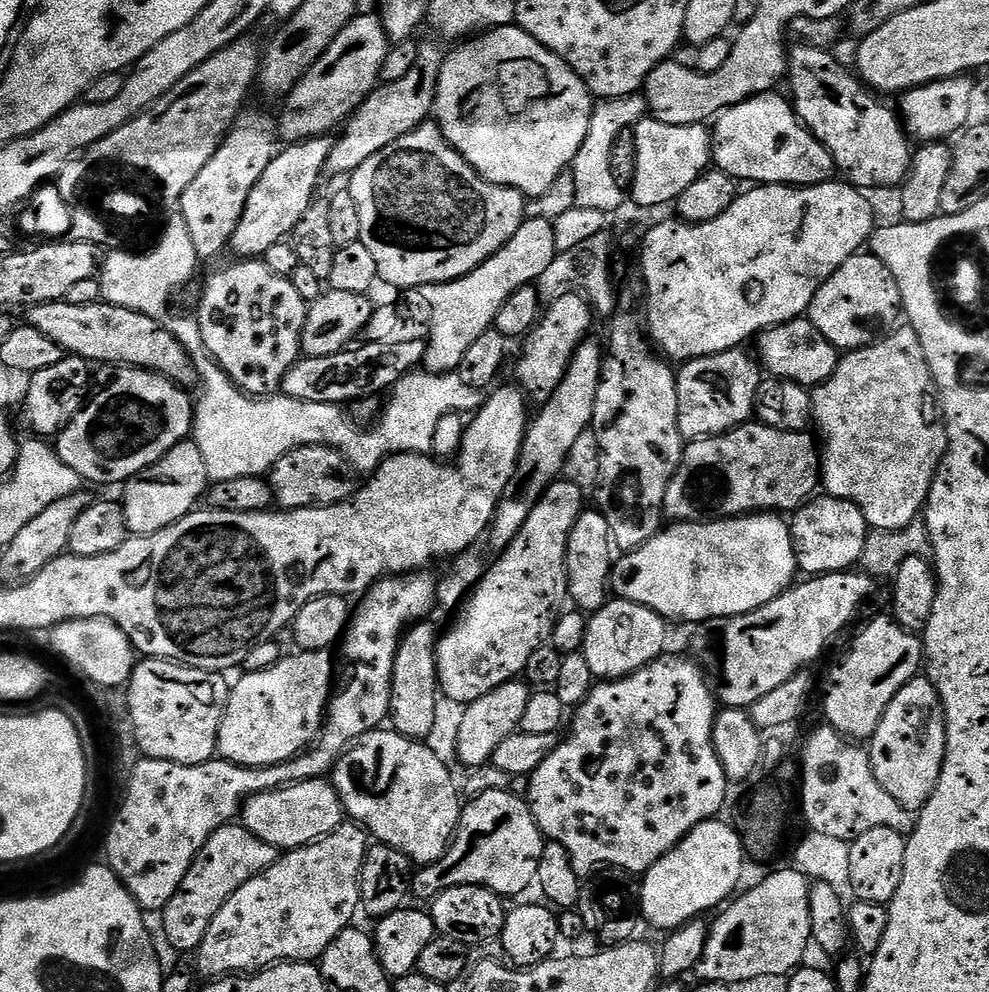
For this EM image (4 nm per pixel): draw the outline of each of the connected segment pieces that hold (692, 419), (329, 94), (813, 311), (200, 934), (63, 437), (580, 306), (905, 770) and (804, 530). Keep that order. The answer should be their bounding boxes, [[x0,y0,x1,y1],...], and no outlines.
[[674,347,762,441],[278,15,389,145],[806,254,902,350],[162,823,278,953],[54,366,194,485],[515,290,594,398],[870,674,946,813],[790,494,870,578]]

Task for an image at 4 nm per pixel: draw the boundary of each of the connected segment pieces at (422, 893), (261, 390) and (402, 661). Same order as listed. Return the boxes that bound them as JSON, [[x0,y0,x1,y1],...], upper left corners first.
[[411,790,546,902],[194,258,309,398],[390,622,442,741]]

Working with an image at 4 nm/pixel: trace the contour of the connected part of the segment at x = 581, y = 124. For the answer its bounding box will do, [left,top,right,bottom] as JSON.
[434,26,594,198]

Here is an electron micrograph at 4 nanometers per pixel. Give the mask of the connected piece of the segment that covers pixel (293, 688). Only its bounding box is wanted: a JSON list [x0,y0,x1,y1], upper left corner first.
[216,652,332,768]

